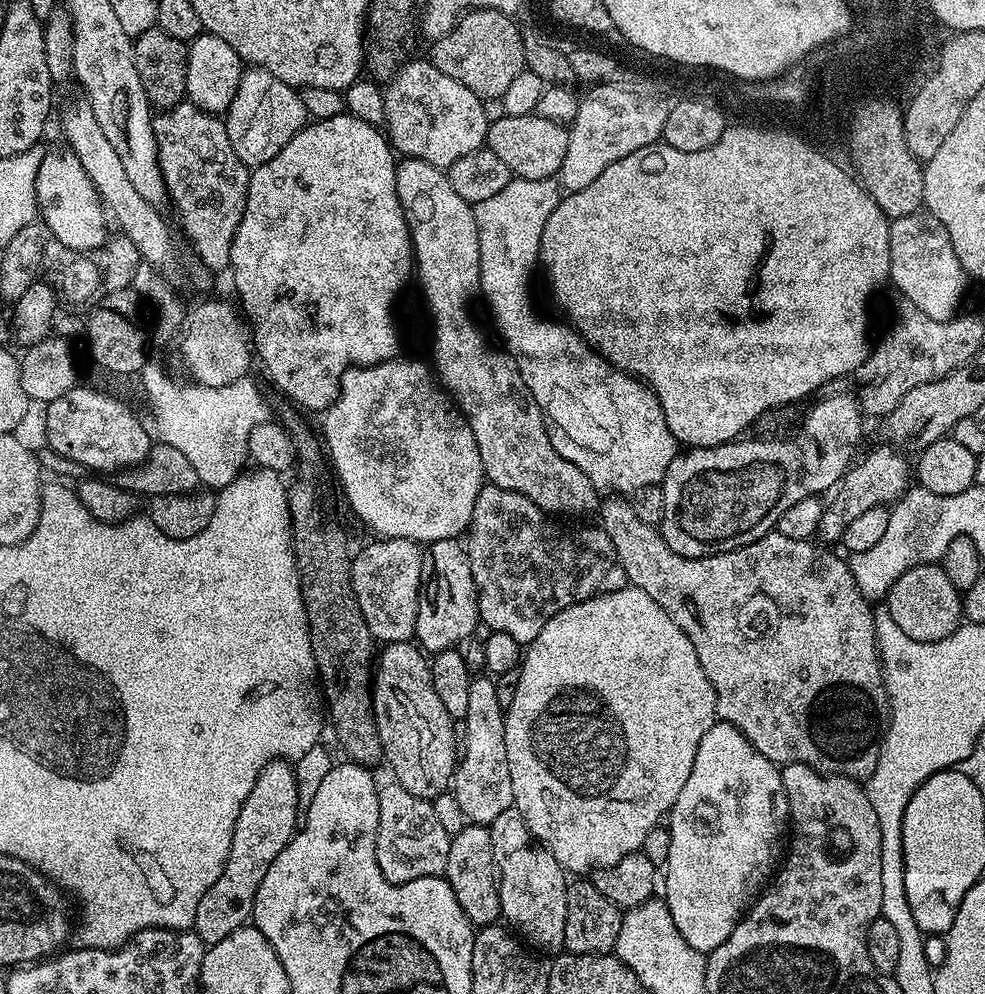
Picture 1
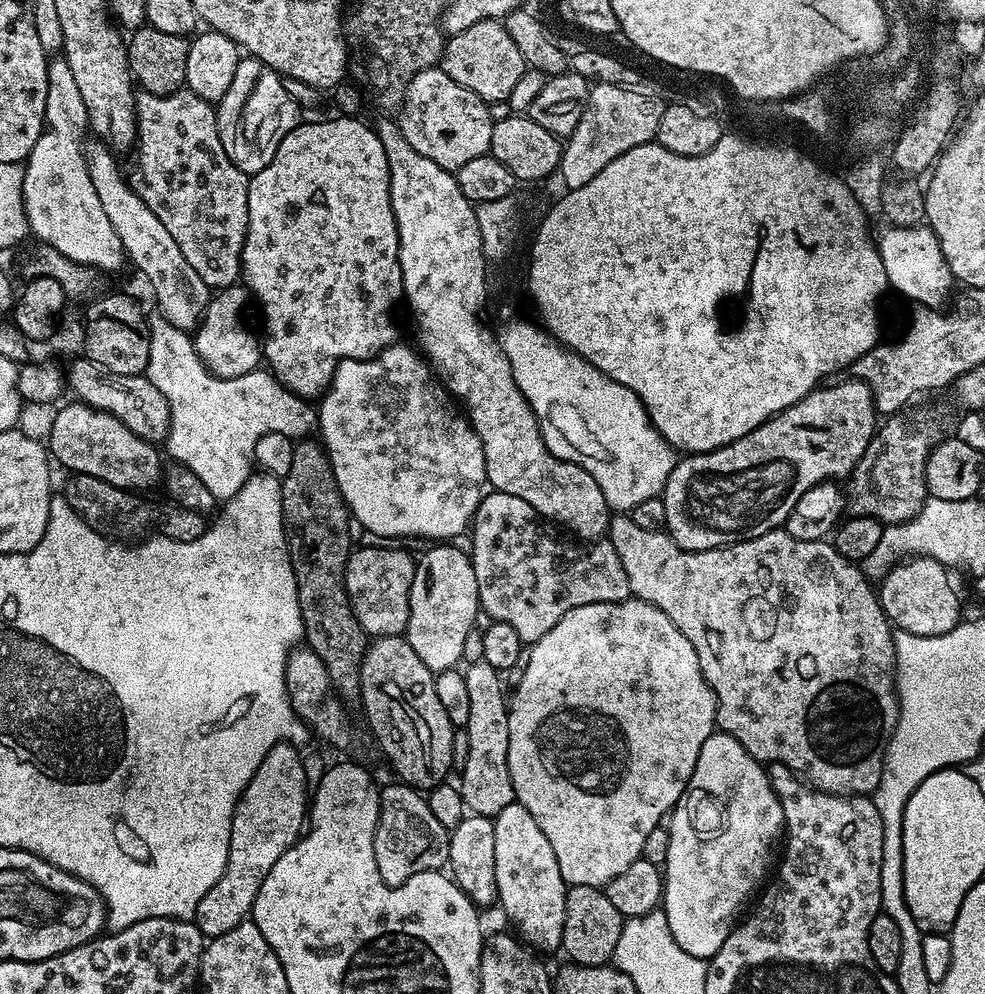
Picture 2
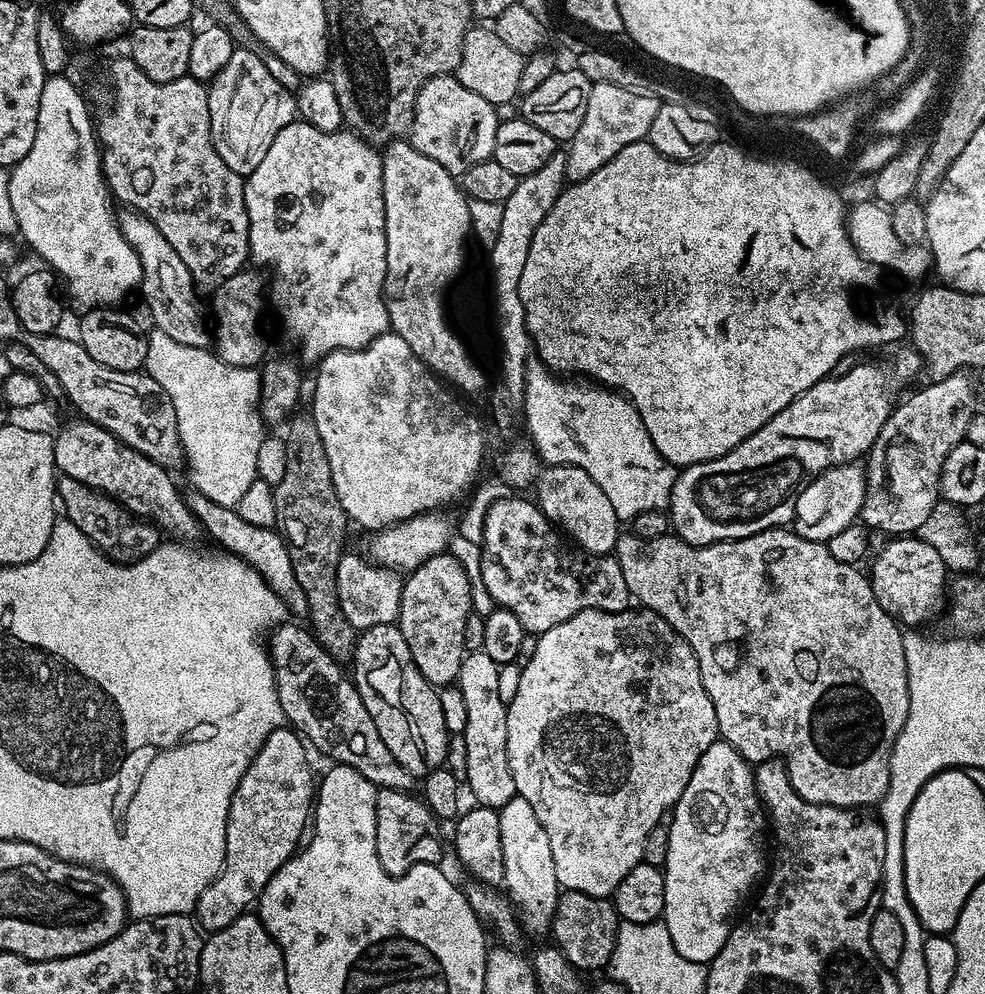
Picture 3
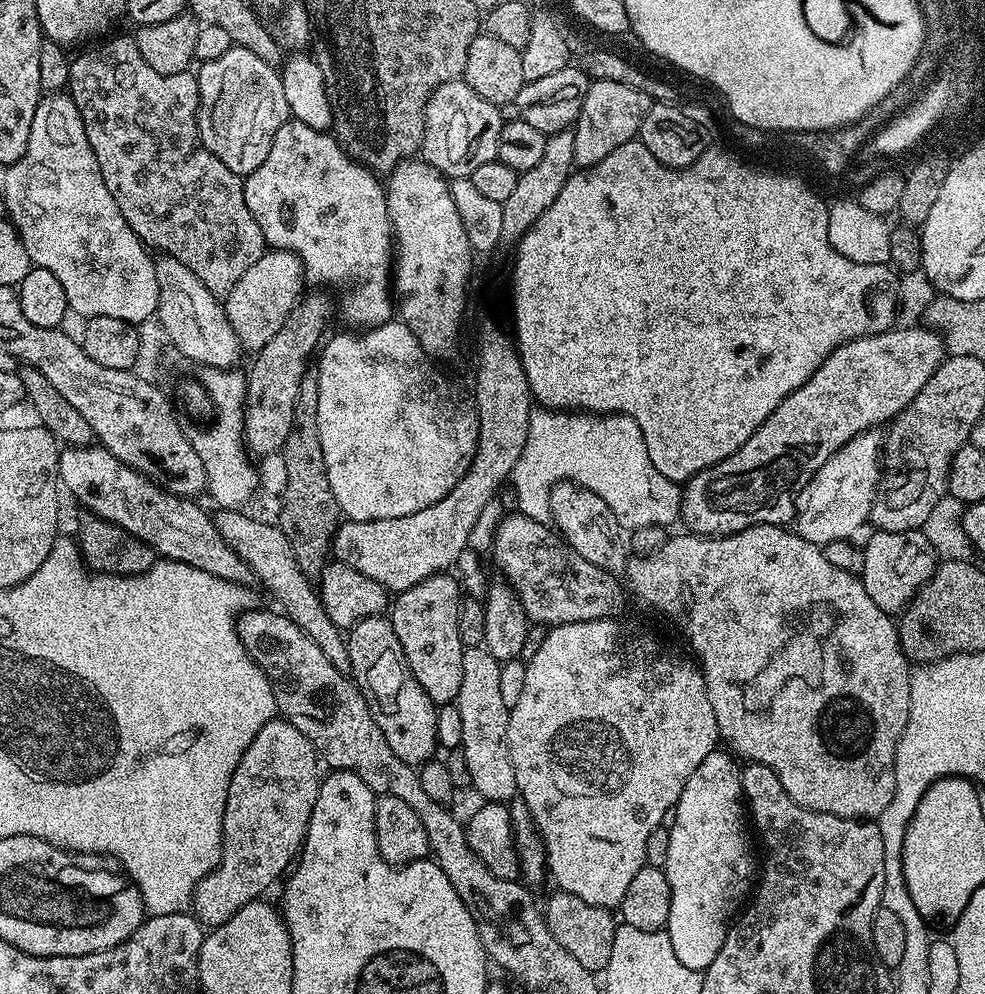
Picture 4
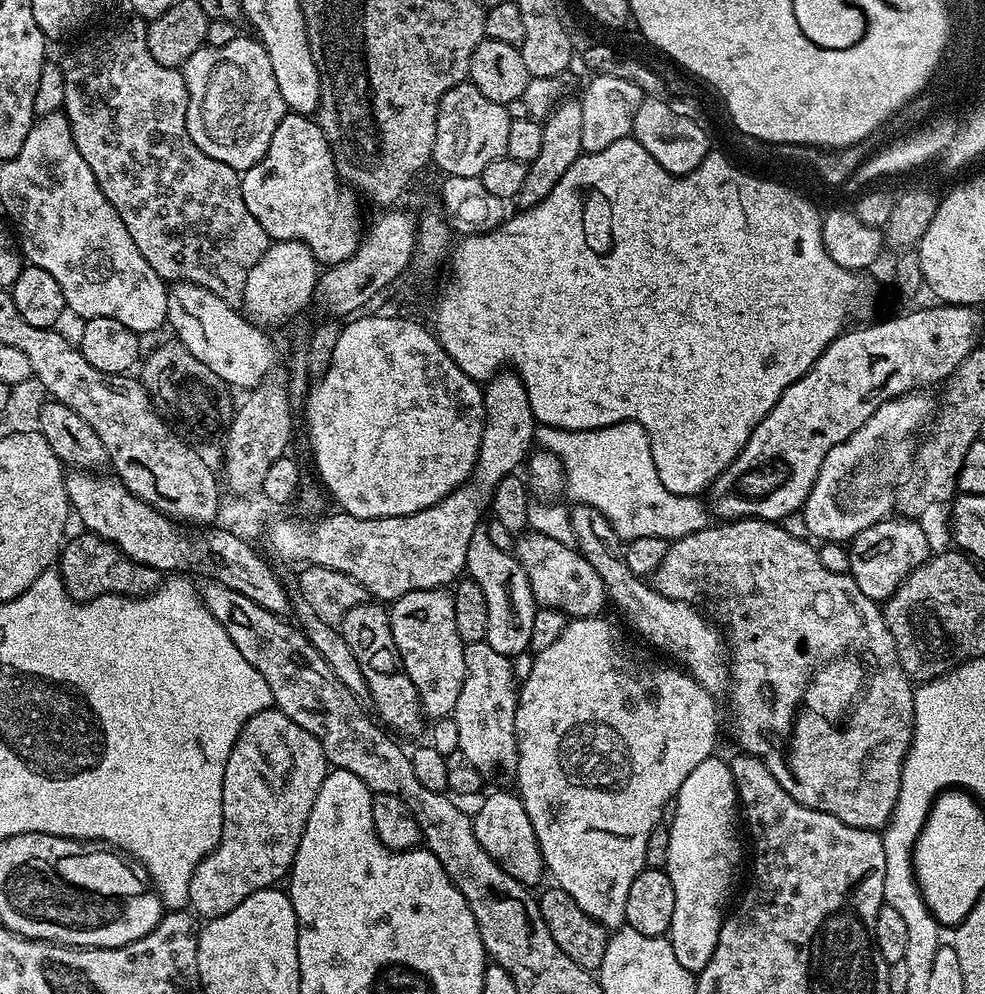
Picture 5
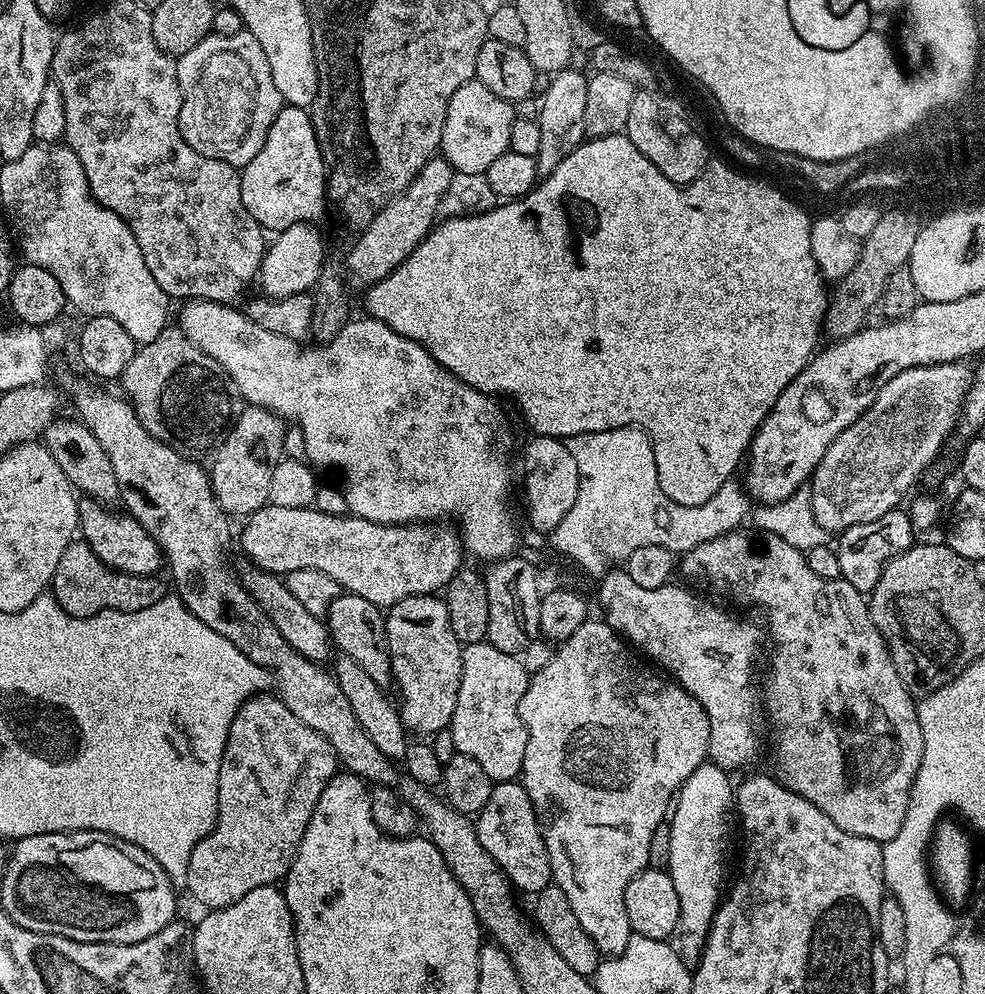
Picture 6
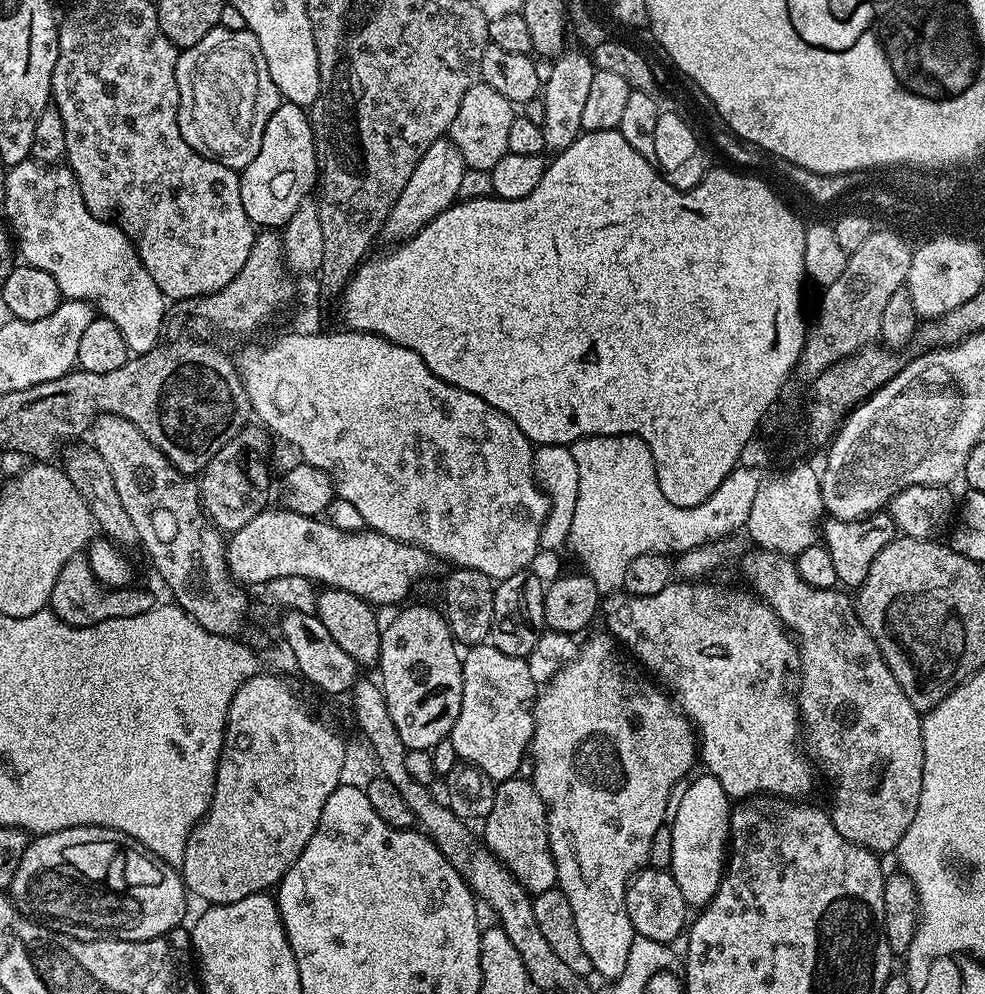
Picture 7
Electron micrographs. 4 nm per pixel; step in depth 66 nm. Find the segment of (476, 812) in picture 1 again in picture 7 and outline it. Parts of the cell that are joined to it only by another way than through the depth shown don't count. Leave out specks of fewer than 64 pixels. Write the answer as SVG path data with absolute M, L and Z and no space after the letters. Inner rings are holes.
M490 642L471 645L471 647L469 647L467 651L463 653L462 663L464 666L464 669L462 670L462 710L458 710L458 722L454 722L454 726L452 727L452 735L450 737L454 742L454 750L456 751L457 757L459 757L463 763L473 764L478 770L482 770L482 774L486 774L491 780L499 782L502 780L513 779L513 777L519 773L516 771L519 770L520 763L523 762L524 756L526 760L526 757L530 752L532 731L534 730L532 706L538 695L538 683L536 678L531 676L525 657L502 654L502 650L498 650Z

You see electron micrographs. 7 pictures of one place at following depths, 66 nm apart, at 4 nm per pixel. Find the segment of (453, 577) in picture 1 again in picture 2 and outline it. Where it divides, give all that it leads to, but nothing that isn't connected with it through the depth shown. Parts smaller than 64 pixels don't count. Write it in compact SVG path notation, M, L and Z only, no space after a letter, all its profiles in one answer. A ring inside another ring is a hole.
M436 542L424 557L416 560L414 582L410 586L410 618L406 639L414 646L414 654L426 662L432 673L445 672L447 668L455 668L463 661L462 646L466 646L466 634L477 627L476 615L481 615L480 599L478 598L478 578L474 578L472 557L452 542Z

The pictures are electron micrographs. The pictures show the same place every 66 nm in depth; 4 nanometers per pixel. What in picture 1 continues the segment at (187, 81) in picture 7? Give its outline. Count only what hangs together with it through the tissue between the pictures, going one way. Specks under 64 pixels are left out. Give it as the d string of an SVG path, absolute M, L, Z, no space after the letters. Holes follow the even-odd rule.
M251 66L241 71L234 102L230 102L223 117L230 134L230 146L234 146L234 154L238 154L238 158L250 170L270 162L270 158L274 158L274 154L278 154L282 146L294 138L294 134L304 129L309 120L308 108L302 106L297 89L274 78L266 70Z

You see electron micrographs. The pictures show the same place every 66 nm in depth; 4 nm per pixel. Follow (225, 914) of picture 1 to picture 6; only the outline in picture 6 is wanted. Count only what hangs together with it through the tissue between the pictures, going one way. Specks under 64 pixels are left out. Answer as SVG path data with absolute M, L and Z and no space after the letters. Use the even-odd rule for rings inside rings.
M261 694L244 703L236 711L236 717L230 726L230 734L226 738L226 750L222 754L222 770L218 774L218 818L216 825L212 827L210 834L206 834L206 838L202 838L202 842L198 842L198 846L194 846L194 854L190 854L186 888L192 891L193 898L198 903L205 904L203 907L208 910L225 908L238 902L238 898L243 898L245 894L250 894L250 890L258 890L258 886L279 885L288 875L292 859L296 856L298 846L302 842L302 834L306 834L310 814L314 814L314 806L318 806L318 800L322 798L322 790L326 790L330 778L336 775L337 771L338 761L330 742L326 742L326 738L322 738L322 734L318 734L318 730L310 730L310 726L306 726L306 722L298 722L298 718L294 718L294 714L290 714L290 710L286 710L279 695Z

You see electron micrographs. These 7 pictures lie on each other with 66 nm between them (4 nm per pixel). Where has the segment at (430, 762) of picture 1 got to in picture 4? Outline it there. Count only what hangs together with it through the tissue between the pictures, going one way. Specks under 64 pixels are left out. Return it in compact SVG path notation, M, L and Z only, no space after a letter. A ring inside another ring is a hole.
M387 615L362 618L357 624L347 629L346 639L350 650L351 679L366 698L366 706L370 706L370 714L374 722L386 734L386 742L390 742L390 750L402 758L402 762L413 766L424 764L433 759L438 752L436 739L437 705L418 686L418 678L410 670L406 662L406 654L402 650L402 642L398 642L398 634L394 634L394 626Z

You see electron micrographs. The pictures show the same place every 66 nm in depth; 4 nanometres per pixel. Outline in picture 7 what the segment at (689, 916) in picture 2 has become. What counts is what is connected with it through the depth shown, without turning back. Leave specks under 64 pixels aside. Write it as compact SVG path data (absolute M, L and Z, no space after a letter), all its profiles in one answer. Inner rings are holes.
M707 774L689 783L686 794L678 806L678 814L670 822L673 832L673 860L670 867L682 898L686 898L689 909L699 910L711 902L724 877L726 849L730 844L733 801L722 790L722 782Z

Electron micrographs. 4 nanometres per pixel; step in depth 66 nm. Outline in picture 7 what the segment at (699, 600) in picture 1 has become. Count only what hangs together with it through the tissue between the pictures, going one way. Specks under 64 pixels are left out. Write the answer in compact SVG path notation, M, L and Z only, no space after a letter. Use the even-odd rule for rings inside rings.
M753 550L744 560L751 591L770 602L776 616L798 645L798 707L802 725L802 748L817 769L824 771L832 787L830 815L838 834L877 854L895 853L902 834L914 822L922 790L924 725L921 713L902 694L894 674L882 658L874 638L856 617L849 593L836 588L815 588L802 582L795 559L781 553Z

